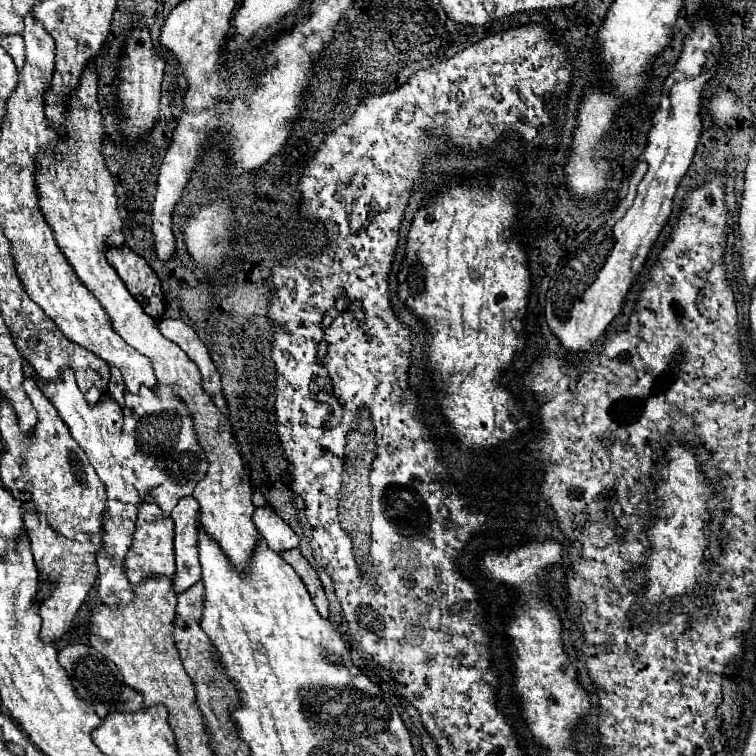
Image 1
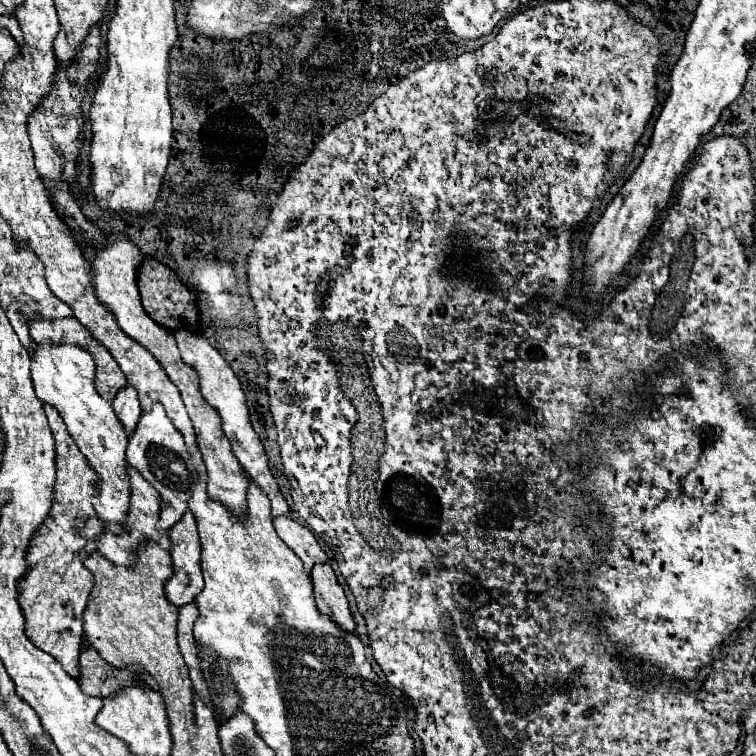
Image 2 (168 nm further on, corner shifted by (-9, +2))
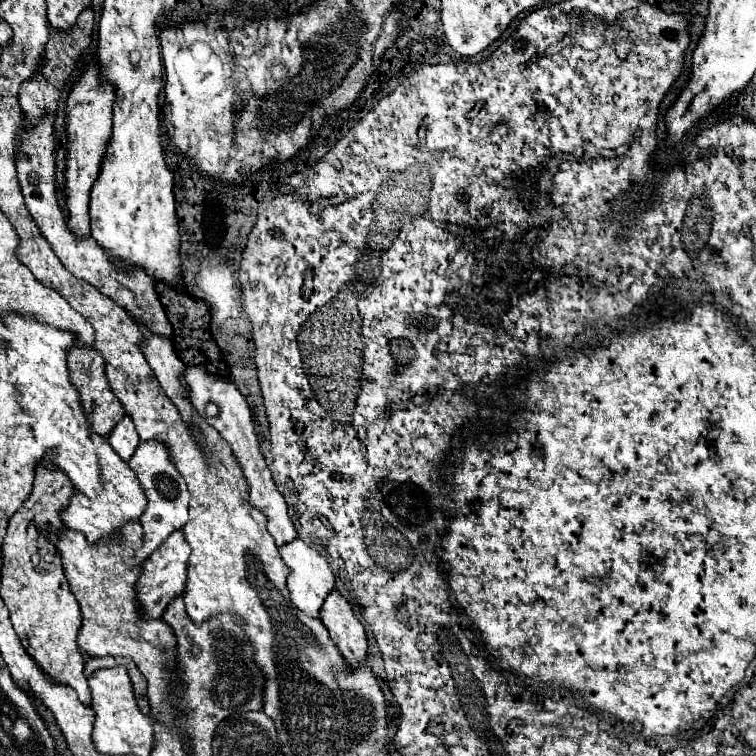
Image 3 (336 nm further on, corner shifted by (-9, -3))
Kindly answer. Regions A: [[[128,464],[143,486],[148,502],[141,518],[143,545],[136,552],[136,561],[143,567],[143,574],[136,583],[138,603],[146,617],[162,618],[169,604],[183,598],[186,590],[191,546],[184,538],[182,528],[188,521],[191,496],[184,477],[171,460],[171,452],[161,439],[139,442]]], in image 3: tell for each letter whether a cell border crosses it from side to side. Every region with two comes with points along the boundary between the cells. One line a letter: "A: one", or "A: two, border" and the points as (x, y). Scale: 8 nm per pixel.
A: two, border (181, 529), (177, 528), (141, 563)

